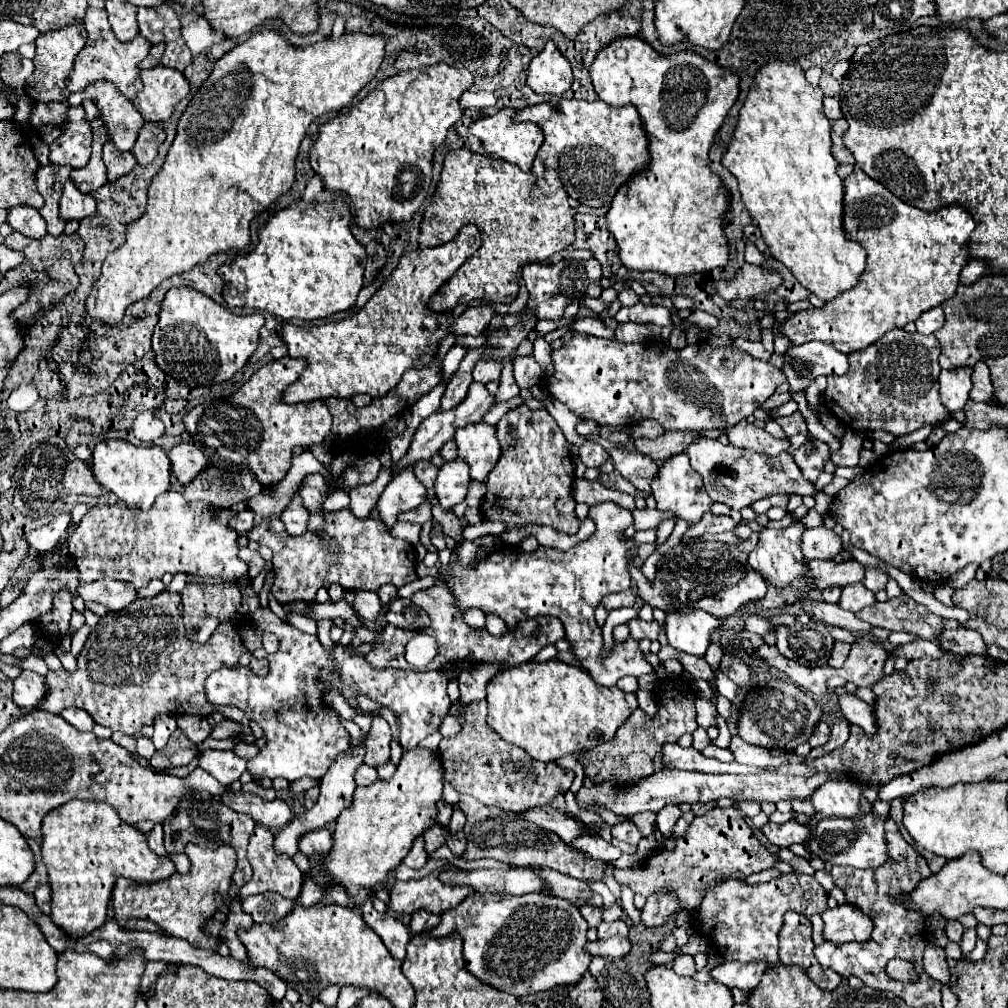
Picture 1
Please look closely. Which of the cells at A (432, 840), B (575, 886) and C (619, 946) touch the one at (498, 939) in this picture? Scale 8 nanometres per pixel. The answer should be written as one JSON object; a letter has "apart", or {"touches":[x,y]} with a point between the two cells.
{"A":"apart","B":{"touches":[560,897]},"C":{"touches":[587,950]}}

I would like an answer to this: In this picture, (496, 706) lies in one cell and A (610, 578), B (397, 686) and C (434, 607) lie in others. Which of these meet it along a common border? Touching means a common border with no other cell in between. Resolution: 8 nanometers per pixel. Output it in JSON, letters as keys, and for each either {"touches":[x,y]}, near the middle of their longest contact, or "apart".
{"A":{"touches":[597,682]},"B":"apart","C":{"touches":[517,664]}}

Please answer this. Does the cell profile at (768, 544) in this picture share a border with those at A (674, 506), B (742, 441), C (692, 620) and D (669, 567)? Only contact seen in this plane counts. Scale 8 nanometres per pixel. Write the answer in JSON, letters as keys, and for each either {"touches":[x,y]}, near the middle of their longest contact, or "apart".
{"A":"apart","B":"apart","C":"apart","D":{"touches":[754,569]}}

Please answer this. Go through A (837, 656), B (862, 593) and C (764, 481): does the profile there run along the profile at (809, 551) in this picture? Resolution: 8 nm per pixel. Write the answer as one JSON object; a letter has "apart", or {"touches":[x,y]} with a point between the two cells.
{"A":"apart","B":"apart","C":"apart"}

